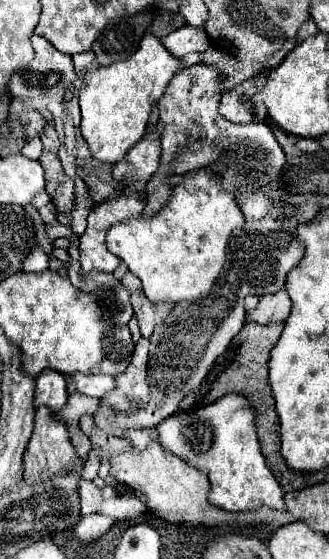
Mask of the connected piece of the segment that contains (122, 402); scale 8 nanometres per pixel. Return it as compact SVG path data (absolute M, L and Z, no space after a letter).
M141 338L135 344L135 352L133 352L129 368L123 374L115 376L117 388L113 390L113 394L107 394L103 398L107 406L121 412L133 412L139 408L139 402L145 404L147 394L149 394L147 354L149 354L149 340Z

